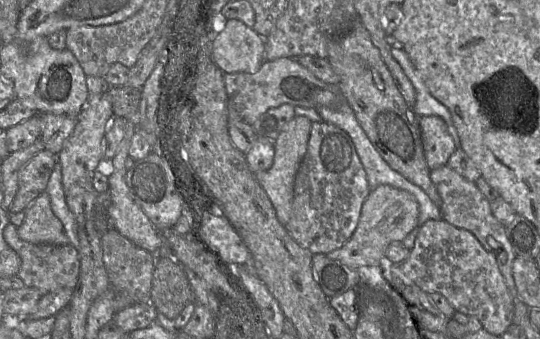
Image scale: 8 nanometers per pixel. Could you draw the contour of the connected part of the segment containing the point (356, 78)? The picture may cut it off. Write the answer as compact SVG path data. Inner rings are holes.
M359 19L349 32L331 40L327 50L327 60L339 77L338 87L374 148L393 170L419 186L440 207L441 197L430 179L424 156L419 116L406 104Z

